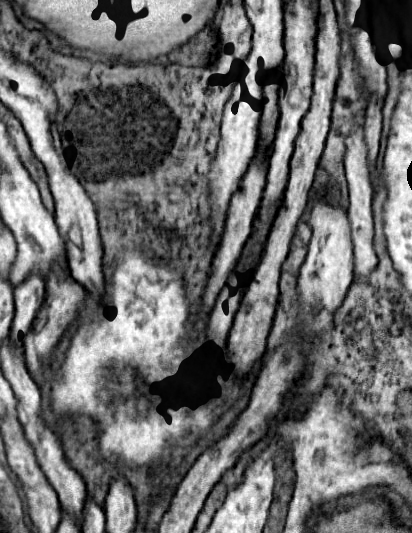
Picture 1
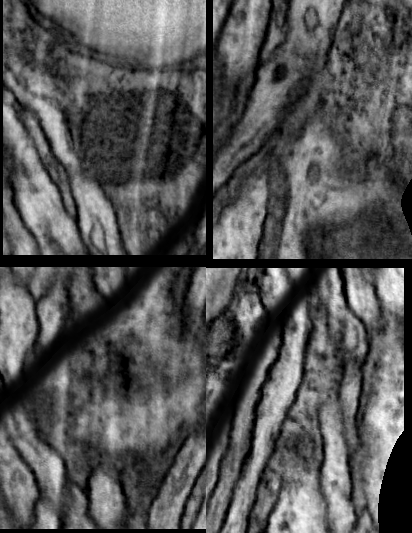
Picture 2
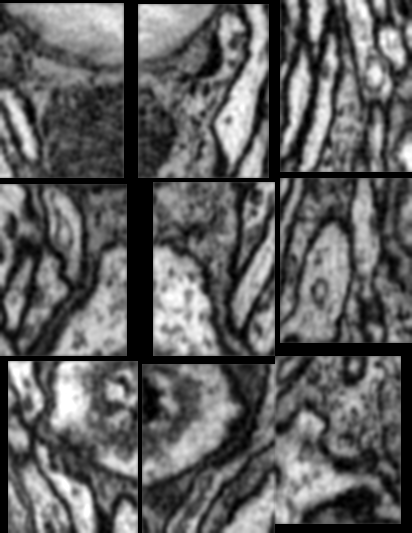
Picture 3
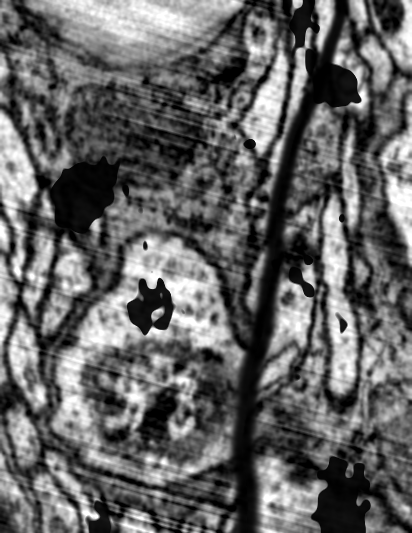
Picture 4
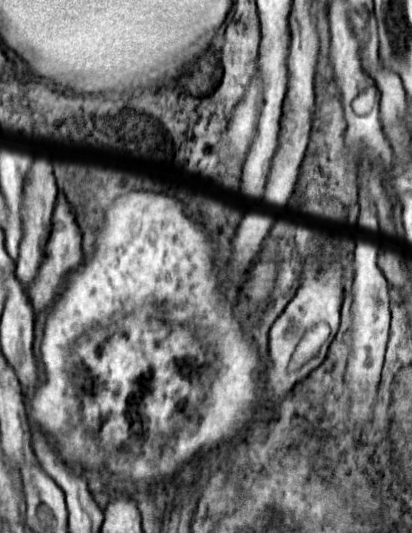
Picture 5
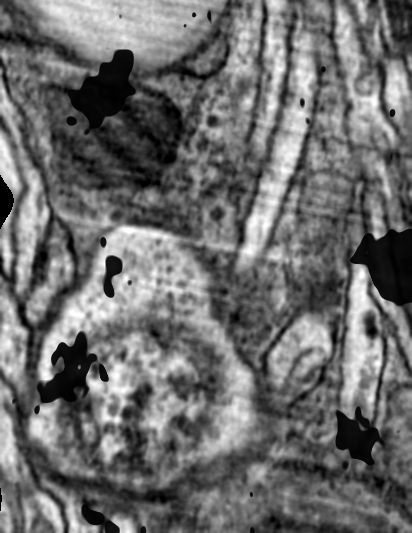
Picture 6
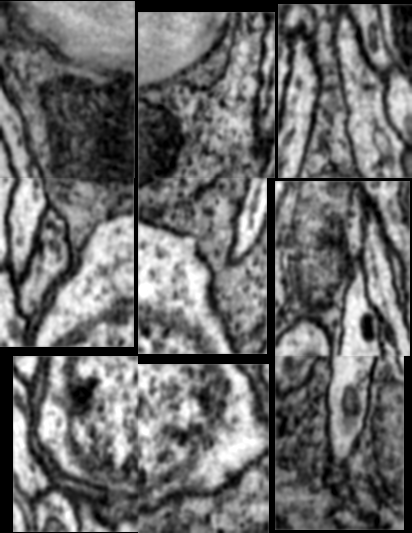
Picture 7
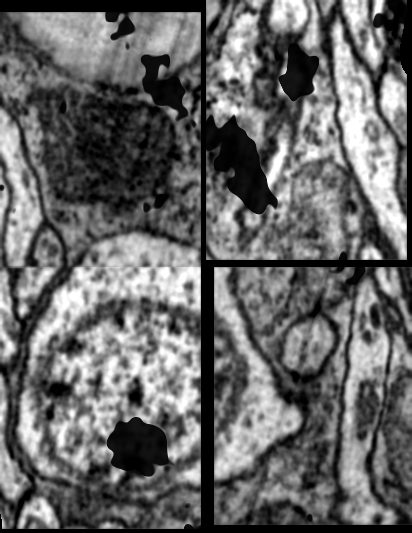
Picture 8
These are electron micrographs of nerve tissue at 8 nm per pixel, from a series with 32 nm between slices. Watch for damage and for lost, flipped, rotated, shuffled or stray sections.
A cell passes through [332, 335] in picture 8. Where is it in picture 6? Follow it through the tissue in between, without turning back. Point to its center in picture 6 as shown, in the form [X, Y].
[312, 329]

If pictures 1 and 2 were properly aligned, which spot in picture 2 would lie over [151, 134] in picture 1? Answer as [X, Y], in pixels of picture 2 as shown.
[172, 137]

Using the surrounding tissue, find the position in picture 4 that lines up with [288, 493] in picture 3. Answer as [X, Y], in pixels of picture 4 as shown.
[271, 498]

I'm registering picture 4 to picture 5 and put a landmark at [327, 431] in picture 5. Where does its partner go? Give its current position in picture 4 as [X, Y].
[301, 441]

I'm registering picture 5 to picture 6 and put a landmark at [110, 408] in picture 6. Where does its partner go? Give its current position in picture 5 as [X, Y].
[113, 393]

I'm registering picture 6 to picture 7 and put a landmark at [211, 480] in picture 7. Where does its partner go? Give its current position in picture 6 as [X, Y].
[218, 472]

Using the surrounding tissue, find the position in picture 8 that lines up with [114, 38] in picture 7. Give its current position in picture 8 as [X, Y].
[111, 49]

